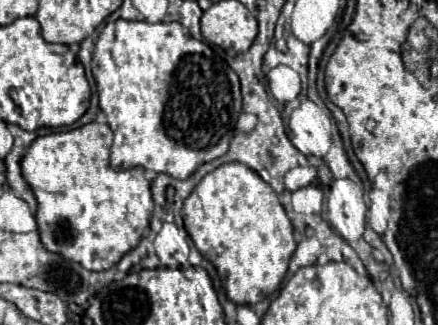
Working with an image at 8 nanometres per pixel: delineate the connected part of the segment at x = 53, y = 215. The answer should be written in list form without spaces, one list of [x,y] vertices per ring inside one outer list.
[[[88,123],[78,129],[38,137],[30,145],[30,151],[26,151],[26,159],[22,159],[22,175],[30,183],[38,199],[36,221],[44,247],[92,271],[104,271],[114,267],[124,253],[134,249],[142,239],[142,235],[146,233],[154,211],[150,183],[144,177],[144,169],[142,167],[134,167],[130,171],[112,169],[108,163],[110,145],[112,145],[110,127],[100,123]]]

